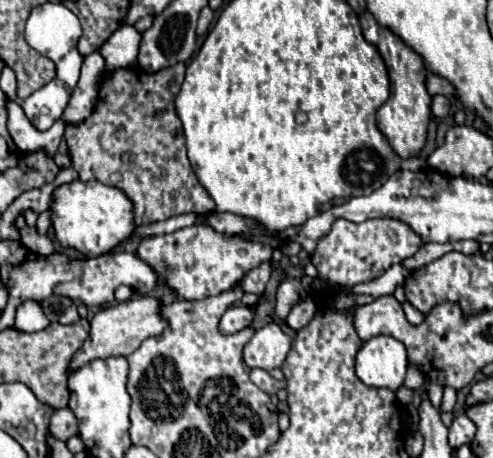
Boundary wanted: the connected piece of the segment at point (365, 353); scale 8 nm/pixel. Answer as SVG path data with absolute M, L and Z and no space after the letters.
M388 336L370 338L356 354L356 376L368 386L396 392L404 384L406 368L404 344Z

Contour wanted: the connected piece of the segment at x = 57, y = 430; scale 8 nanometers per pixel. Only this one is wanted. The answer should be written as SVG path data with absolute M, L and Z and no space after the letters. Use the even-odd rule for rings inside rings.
M70 408L54 410L50 418L50 432L60 440L68 440L70 436L78 434L78 420Z

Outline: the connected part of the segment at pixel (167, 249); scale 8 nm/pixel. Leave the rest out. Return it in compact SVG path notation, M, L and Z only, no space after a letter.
M196 224L172 234L150 236L138 246L138 258L144 260L158 274L158 280L174 290L182 300L200 300L232 290L242 282L246 272L268 262L270 256L270 244L252 242L244 236L226 236L208 224Z

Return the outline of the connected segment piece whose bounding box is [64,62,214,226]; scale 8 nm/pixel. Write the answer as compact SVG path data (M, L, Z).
M180 62L152 74L144 72L140 66L118 68L114 72L108 72L100 80L98 102L94 106L94 112L80 124L66 124L64 138L68 144L72 168L78 172L80 180L98 180L102 184L120 188L134 204L136 226L168 220L178 214L210 214L214 210L212 200L200 186L186 158L184 128L180 126L180 118L174 110L174 96L176 90L180 90L180 82L184 82L184 70L186 66Z

